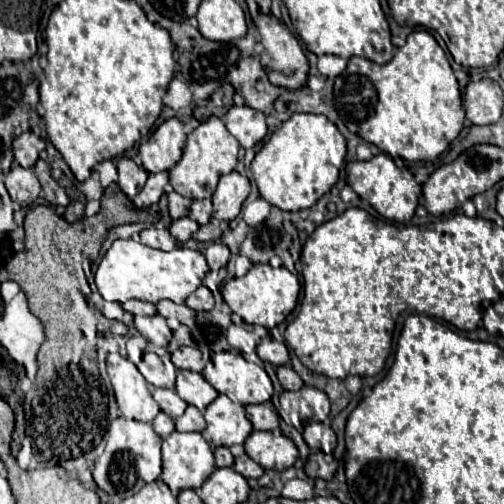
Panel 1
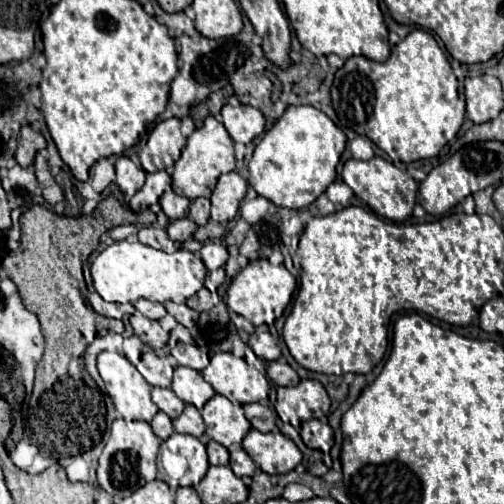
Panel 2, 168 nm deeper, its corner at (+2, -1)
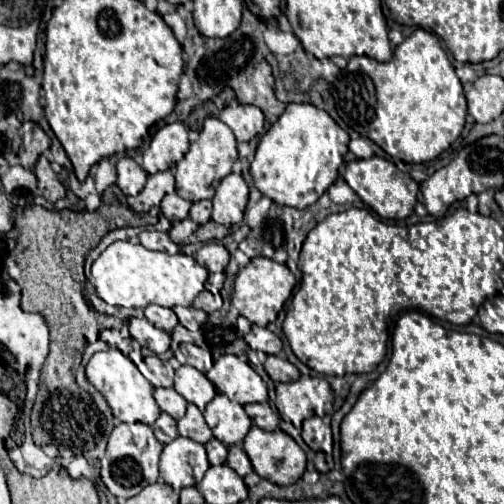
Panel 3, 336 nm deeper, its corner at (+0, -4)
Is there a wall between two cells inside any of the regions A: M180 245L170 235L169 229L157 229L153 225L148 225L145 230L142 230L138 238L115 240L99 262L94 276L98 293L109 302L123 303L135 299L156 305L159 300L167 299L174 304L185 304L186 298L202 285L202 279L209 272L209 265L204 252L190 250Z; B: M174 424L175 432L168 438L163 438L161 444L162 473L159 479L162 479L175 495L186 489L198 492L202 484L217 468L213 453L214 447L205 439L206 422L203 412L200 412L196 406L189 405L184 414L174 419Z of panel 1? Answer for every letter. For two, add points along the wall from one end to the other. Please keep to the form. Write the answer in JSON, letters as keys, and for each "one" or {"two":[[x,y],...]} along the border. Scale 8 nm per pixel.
{"A":{"two":[[137,239],[145,245],[159,249],[169,250],[179,246]]},"B":{"two":[[175,431],[200,431],[203,433]]}}

